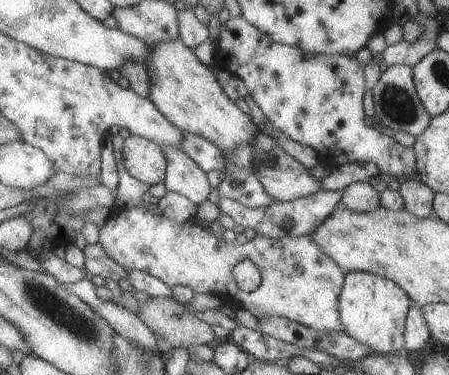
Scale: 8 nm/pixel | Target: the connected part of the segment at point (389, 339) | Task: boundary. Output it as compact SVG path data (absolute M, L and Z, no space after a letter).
M364 271L347 273L341 294L341 319L346 332L368 345L374 353L392 354L404 351L405 326L414 302L396 282L378 274Z

